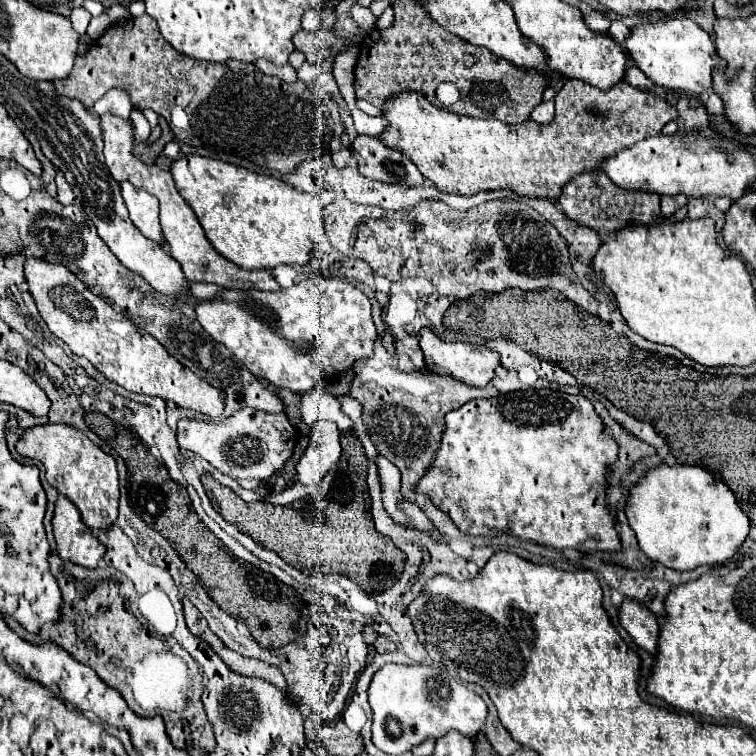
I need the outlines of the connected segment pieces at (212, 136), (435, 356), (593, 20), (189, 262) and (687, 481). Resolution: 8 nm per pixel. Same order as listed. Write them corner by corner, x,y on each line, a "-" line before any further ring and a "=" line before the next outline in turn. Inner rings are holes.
149,15
111,25
85,55
75,57
71,73
53,85
57,93
81,101
87,109
109,89
125,89
133,109
153,109
167,121
171,109
181,107
189,115
191,131
175,131
179,141
217,151
235,151
235,155
279,173
291,173
299,163
321,155
333,139
333,119
327,105
303,81
285,83
265,75
253,63
233,59
225,63
189,59
161,37
157,23
=
427,327
419,331
419,345
423,349
427,369
431,373
453,377
457,381
463,381
463,383
475,385
475,387
485,387
495,377
495,369
499,365
497,351
491,351
491,349
481,347
481,345
471,345
471,343
445,343
439,337
435,337
433,331
=
601,11
583,13
583,19
589,25
589,29
593,29
593,31
607,31
609,25
611,25
611,19
605,13
601,13
=
101,115
101,131
103,131
103,143
105,143
105,163
113,175
115,181
129,181
139,189
145,189
153,197
159,199
159,221
165,235
165,241
169,243
169,253
181,263
181,269
189,281
199,283
215,283
225,289
261,289
261,291
279,291
281,285
275,281
271,271
245,271
225,257
221,257
209,239
203,233
201,223
197,221
193,209
185,203
185,199
179,195
173,177
169,171
161,171
159,167
147,167
139,159
131,155
133,149
133,127
131,121
125,121
115,115
=
663,463
659,469
647,473
631,489
631,497
627,501
625,513
627,513
631,529
637,535
641,551
649,559
677,571
691,571
699,565
721,565
733,559
751,529
751,521
739,507
733,491
721,479
717,479
713,473
705,471
699,465

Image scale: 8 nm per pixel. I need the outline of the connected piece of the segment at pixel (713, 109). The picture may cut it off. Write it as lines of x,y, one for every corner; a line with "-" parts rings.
709,93
705,97
705,109
711,115
721,115
721,113
725,113
725,103
723,103
723,99
717,93

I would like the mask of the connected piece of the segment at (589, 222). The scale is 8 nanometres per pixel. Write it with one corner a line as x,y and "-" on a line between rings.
601,171
583,173
583,175
577,175
575,179
571,179
563,187
559,205
569,219
573,219
585,227
591,227
595,231
607,231
607,233
615,233
615,229
621,229
623,225
627,225
631,221
651,225
661,215
657,193
625,191
619,185
613,185
613,181
609,181
609,177
605,177
605,173
601,173

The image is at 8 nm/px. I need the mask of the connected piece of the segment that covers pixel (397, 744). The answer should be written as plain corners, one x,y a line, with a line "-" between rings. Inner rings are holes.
389,663
389,665
381,667
373,675
373,681
369,687
369,703
373,709
373,743
381,751
393,753
393,755
411,751
425,737
437,739
437,737
445,735
449,729
457,729
457,731
473,737
485,725
485,717
487,717
487,705
477,693
473,693
471,689
461,685
455,677
445,677
445,671
427,667
427,665
405,667
405,665

